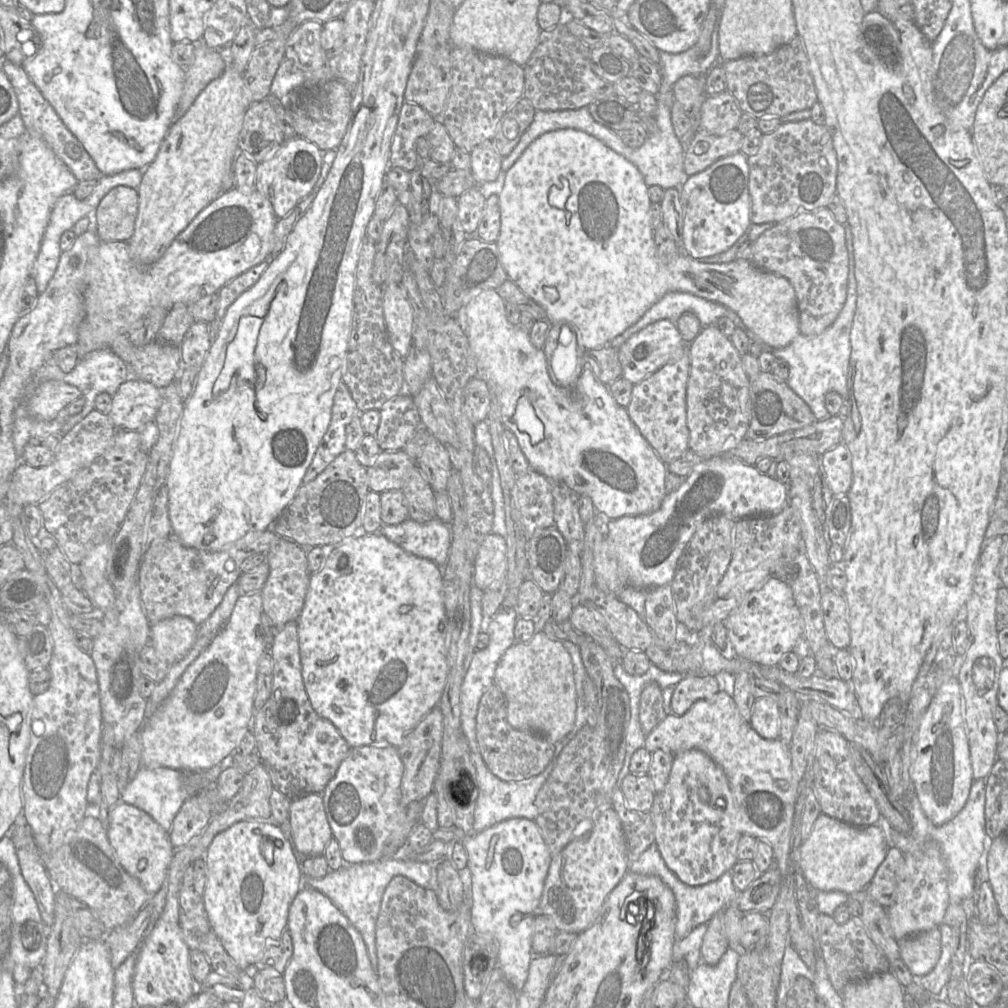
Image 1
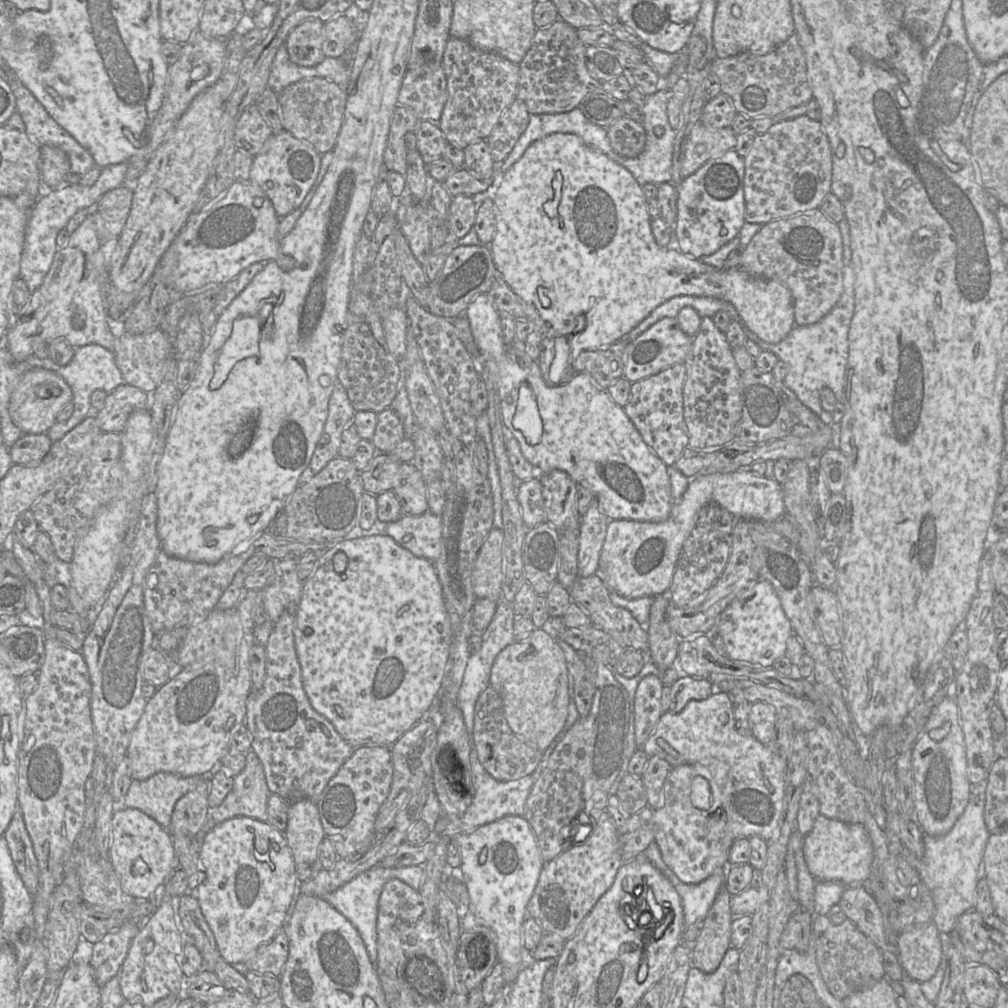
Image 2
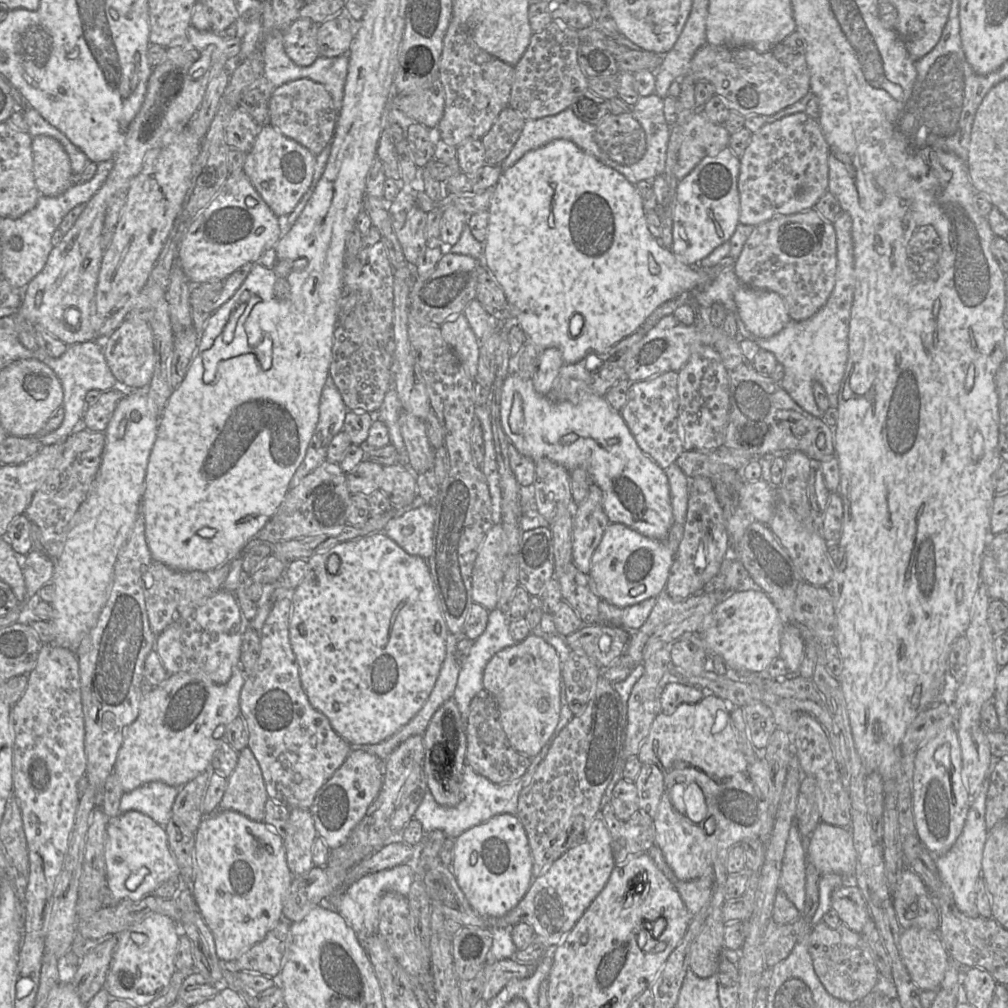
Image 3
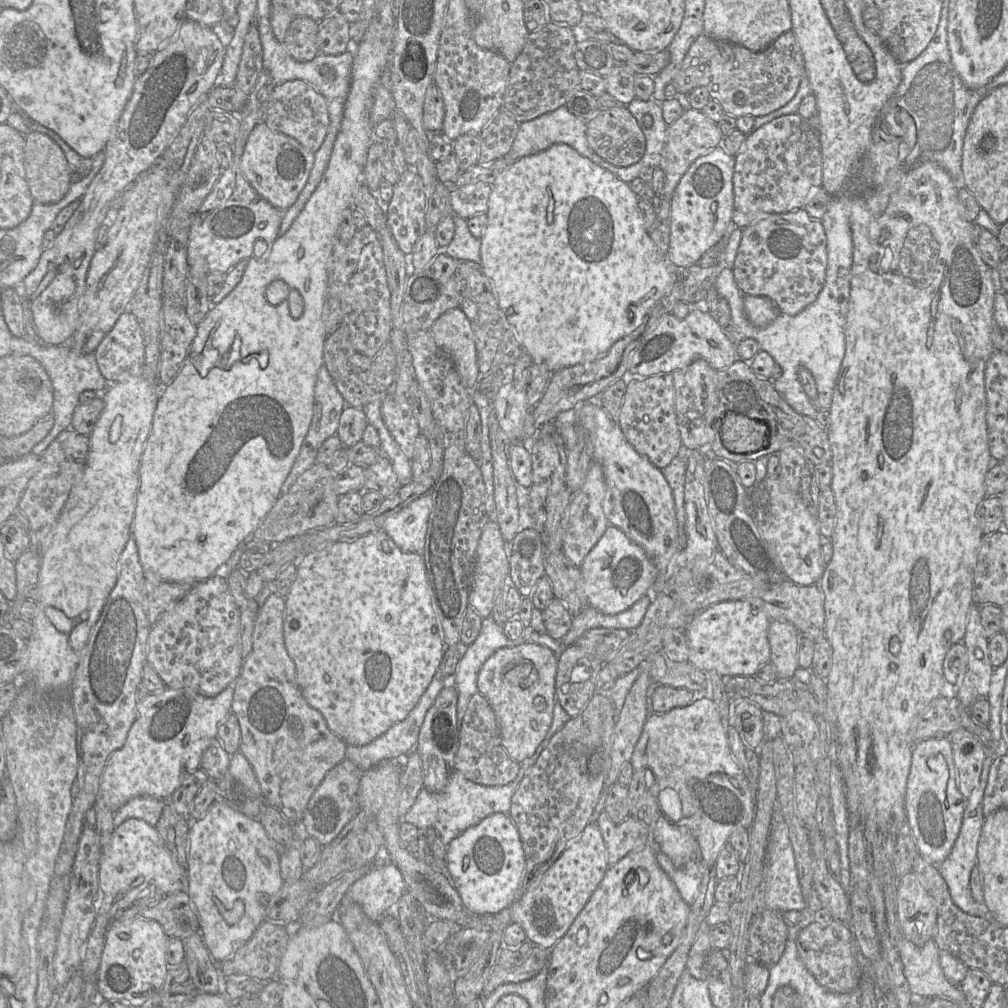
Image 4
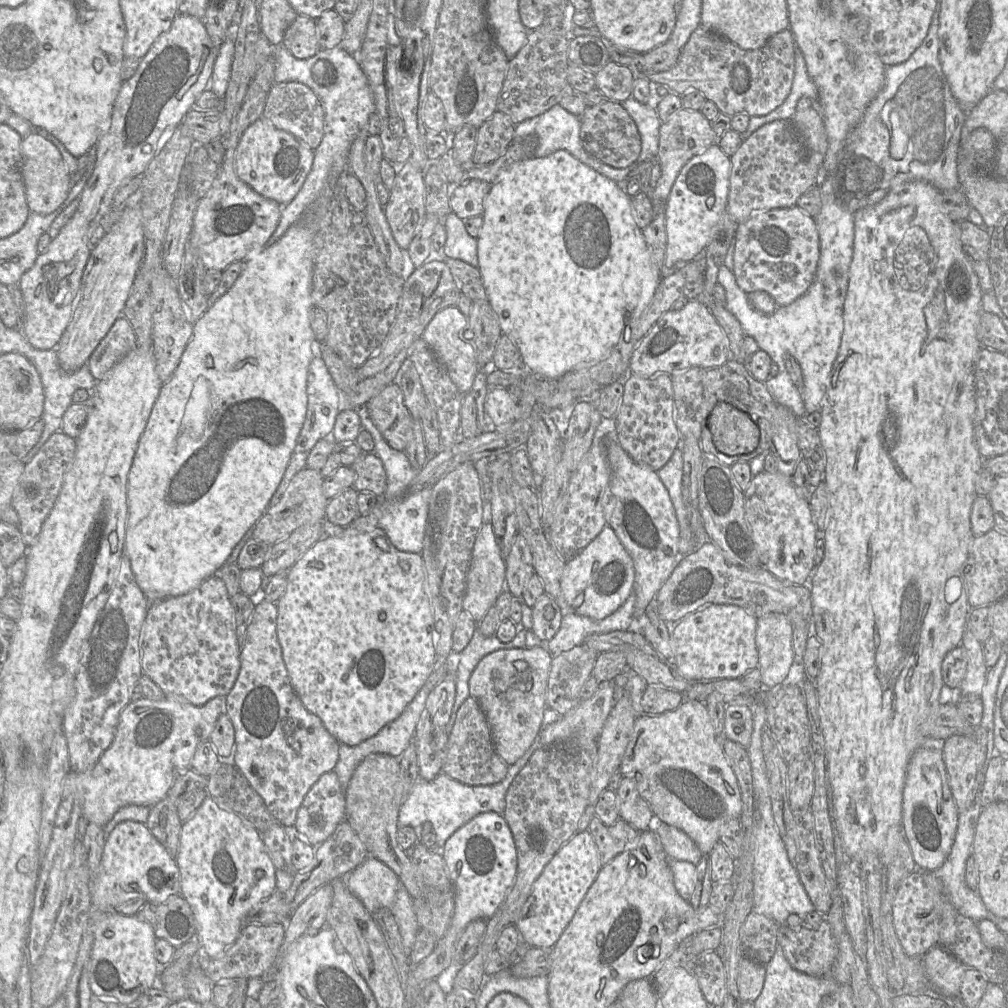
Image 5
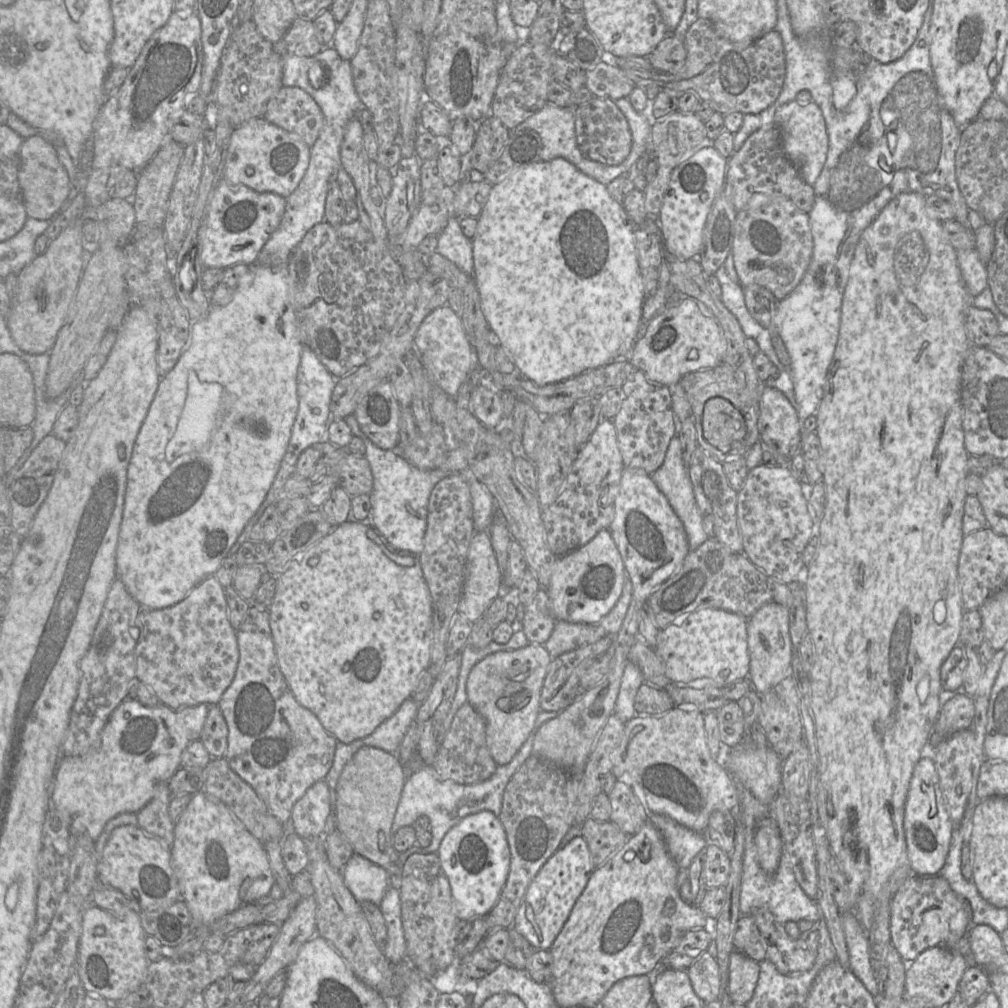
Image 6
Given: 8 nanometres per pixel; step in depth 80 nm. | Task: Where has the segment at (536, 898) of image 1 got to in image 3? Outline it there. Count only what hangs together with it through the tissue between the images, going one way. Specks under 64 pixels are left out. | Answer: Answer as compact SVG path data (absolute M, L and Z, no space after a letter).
M498 814L474 826L455 839L454 857L449 867L468 903L483 917L501 917L524 897L533 881L533 860L526 831L516 815Z

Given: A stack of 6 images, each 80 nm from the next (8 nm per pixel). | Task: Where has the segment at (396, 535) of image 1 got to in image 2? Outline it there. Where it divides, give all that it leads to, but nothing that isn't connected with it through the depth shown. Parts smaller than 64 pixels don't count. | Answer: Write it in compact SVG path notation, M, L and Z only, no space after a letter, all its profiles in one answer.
M429 510L418 516L403 514L396 521L384 524L383 526L382 530L385 534L393 538L396 543L409 550L415 556L427 559L433 563L439 557L442 534L441 516L435 515Z

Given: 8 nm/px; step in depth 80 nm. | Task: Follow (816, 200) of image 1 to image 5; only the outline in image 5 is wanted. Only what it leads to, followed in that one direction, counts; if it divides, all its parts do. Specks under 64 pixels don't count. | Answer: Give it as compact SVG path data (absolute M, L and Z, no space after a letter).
M775 120L762 125L742 141L730 160L727 211L736 223L758 212L796 206L797 199L817 184L819 166L810 163L791 120Z

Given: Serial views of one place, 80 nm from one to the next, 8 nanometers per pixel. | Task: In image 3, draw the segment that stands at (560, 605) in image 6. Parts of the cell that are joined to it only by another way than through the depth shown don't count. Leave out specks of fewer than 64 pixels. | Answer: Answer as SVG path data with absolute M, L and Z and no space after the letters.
M610 522L592 555L588 573L601 600L624 608L656 597L665 590L683 533L684 525L674 522L665 540L655 540L624 524Z

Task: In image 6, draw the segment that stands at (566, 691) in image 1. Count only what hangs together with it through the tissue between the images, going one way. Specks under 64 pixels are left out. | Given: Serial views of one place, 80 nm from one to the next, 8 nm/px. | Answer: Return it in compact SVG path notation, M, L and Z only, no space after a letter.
M528 644L516 650L489 654L471 669L466 683L467 702L485 719L487 746L497 765L509 763L534 728L541 711L540 695L551 660L544 645Z

